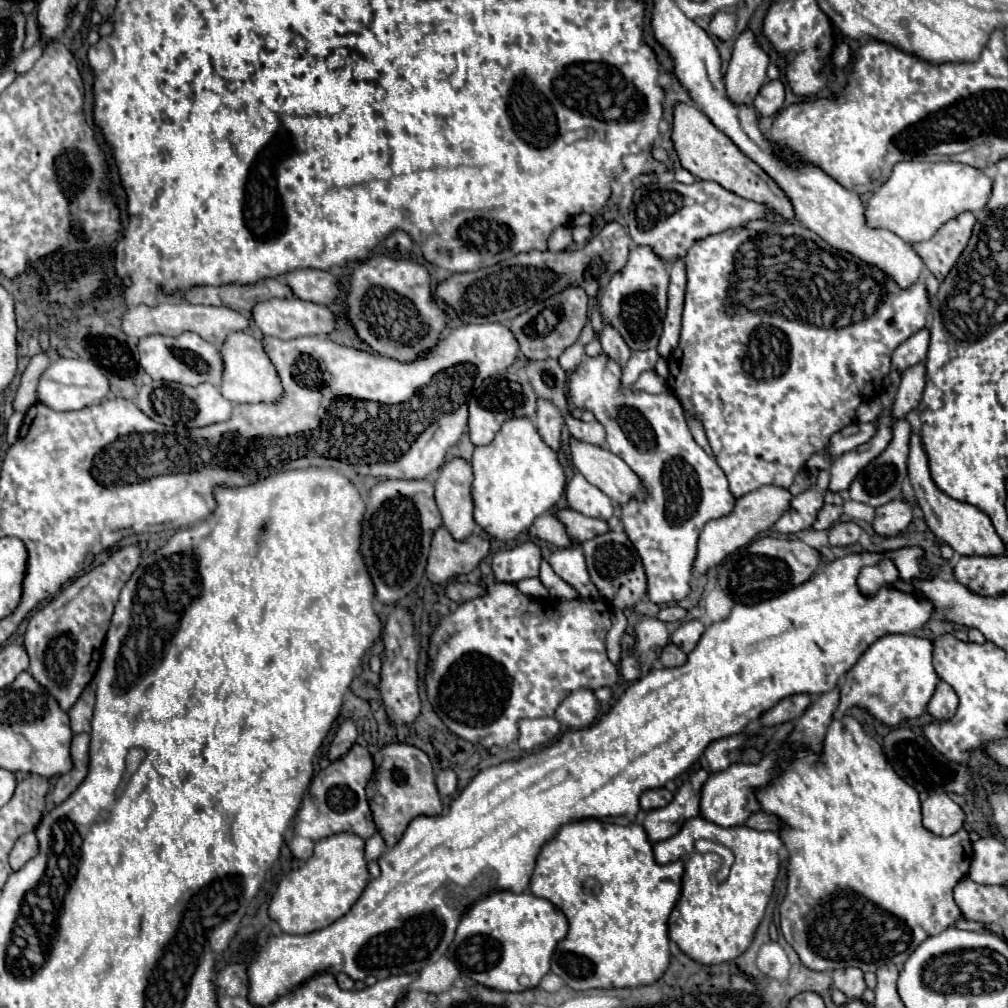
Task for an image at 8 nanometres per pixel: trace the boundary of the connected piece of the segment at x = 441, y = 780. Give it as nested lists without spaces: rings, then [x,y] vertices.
[[[444,768],[436,774],[436,788],[442,796],[450,796],[456,790],[456,774],[450,768]]]

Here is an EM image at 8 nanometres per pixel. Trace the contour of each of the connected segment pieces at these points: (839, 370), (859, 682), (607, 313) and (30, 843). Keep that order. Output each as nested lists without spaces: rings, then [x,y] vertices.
[[[760,220],[758,224],[766,224],[766,228],[754,230],[748,226],[740,226],[740,228],[726,230],[722,234],[708,236],[696,242],[692,250],[684,256],[686,278],[688,278],[684,322],[682,322],[678,348],[668,358],[668,366],[670,366],[668,378],[670,378],[672,394],[680,400],[684,412],[694,416],[702,424],[706,438],[712,446],[714,458],[726,474],[730,492],[734,494],[734,498],[742,498],[744,494],[754,492],[760,486],[790,488],[798,472],[806,468],[806,462],[810,460],[810,456],[816,452],[828,450],[830,438],[856,420],[856,410],[866,400],[866,388],[868,388],[868,398],[876,394],[878,386],[882,388],[884,378],[890,374],[890,368],[892,368],[892,362],[890,362],[892,352],[898,348],[898,344],[902,344],[906,338],[910,338],[914,332],[926,326],[926,314],[930,310],[924,282],[916,282],[908,290],[902,290],[882,270],[862,262],[860,258],[848,252],[840,252],[828,246],[828,242],[824,242],[818,234],[804,228],[802,224],[764,222],[764,220]]]
[[[888,634],[876,640],[846,674],[834,719],[841,719],[850,708],[860,708],[884,726],[898,726],[906,718],[918,718],[932,698],[938,676],[932,668],[932,642],[908,634]]]
[[[634,246],[630,250],[628,264],[624,270],[612,276],[612,282],[600,296],[600,314],[606,326],[620,332],[630,350],[650,350],[658,346],[662,334],[662,322],[666,312],[666,290],[668,290],[666,266],[646,246]]]
[[[28,832],[28,834],[20,836],[20,838],[16,840],[12,852],[10,852],[10,866],[12,866],[14,870],[22,868],[24,862],[28,862],[32,856],[36,856],[36,852],[38,852],[38,842],[36,842],[34,832]]]

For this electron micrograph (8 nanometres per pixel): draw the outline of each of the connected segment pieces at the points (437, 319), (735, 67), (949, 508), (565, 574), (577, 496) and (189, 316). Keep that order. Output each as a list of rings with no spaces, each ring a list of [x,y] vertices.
[[[374,256],[354,268],[350,284],[348,318],[358,336],[368,342],[374,352],[410,362],[442,338],[446,316],[432,298],[424,266],[408,258]]]
[[[744,30],[734,44],[732,60],[724,76],[728,100],[736,106],[750,106],[762,84],[766,82],[766,68],[768,54],[760,50],[754,34],[750,30]]]
[[[916,432],[910,438],[908,476],[910,476],[910,484],[912,484],[914,492],[916,492],[916,502],[918,502],[920,510],[924,512],[926,524],[954,552],[958,552],[960,556],[1004,556],[1006,554],[1006,544],[1002,542],[1002,538],[998,536],[998,532],[992,526],[990,518],[982,510],[978,510],[972,504],[954,500],[954,498],[950,498],[948,494],[944,494],[942,490],[936,488],[936,484],[930,478],[928,458],[926,458],[926,454],[922,450],[922,442],[920,442],[920,436]]]
[[[580,548],[556,550],[550,554],[548,562],[550,562],[552,570],[580,594],[580,598],[592,598],[592,600],[598,598],[598,590],[592,586],[592,582],[588,578],[584,554]]]
[[[582,474],[572,476],[572,480],[566,486],[566,498],[568,498],[568,504],[572,510],[576,510],[584,516],[590,516],[590,518],[608,520],[614,512],[610,498],[602,490],[598,490],[596,486],[586,482],[586,478]]]
[[[158,302],[154,308],[140,304],[140,306],[130,306],[128,312],[124,314],[124,322],[122,322],[122,330],[128,336],[136,336],[136,338],[146,338],[150,334],[164,334],[164,336],[176,336],[182,334],[186,330],[200,334],[204,340],[222,346],[226,336],[238,330],[246,330],[248,322],[252,322],[250,314],[242,314],[236,312],[232,308],[216,308],[216,306],[196,306],[196,304],[166,304],[166,302]]]

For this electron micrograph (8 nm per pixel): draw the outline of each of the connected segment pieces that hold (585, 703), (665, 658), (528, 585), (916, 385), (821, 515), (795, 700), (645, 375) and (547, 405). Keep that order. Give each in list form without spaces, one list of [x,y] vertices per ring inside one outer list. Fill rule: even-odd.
[[[574,690],[572,694],[568,694],[558,708],[554,710],[554,718],[558,722],[562,722],[568,728],[586,728],[594,722],[596,718],[596,698],[590,690]]]
[[[666,644],[662,648],[662,654],[660,654],[660,662],[668,668],[668,666],[680,666],[682,662],[686,660],[686,654],[676,646],[676,644]]]
[[[538,578],[520,580],[516,586],[522,594],[528,594],[530,598],[548,598],[548,590],[542,586],[542,582]]]
[[[916,364],[910,366],[902,372],[902,382],[892,406],[892,418],[906,416],[910,410],[914,410],[922,398],[924,392],[924,376],[926,376],[926,366]]]
[[[824,504],[818,512],[818,518],[812,528],[814,530],[828,530],[840,518],[840,514],[842,514],[842,508],[826,508],[826,504]]]
[[[808,694],[788,696],[788,698],[780,700],[774,708],[770,708],[768,712],[764,712],[760,716],[760,724],[762,726],[774,726],[774,724],[782,724],[786,720],[796,720],[796,718],[800,718],[800,714],[808,706],[810,706],[810,696]]]
[[[648,370],[648,372],[642,372],[640,378],[632,384],[632,390],[644,390],[644,392],[650,392],[650,394],[660,394],[660,392],[668,392],[668,386],[666,386],[666,380],[660,378],[654,370]]]
[[[538,400],[538,412],[534,418],[536,430],[544,444],[554,452],[560,450],[560,432],[562,432],[562,414],[548,400]]]

